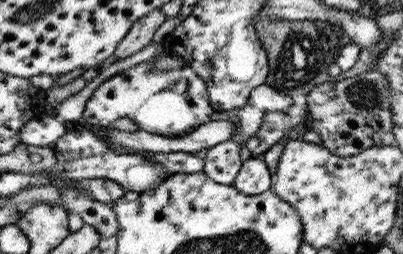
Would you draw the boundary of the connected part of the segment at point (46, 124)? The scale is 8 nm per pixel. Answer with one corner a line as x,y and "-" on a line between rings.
44,114
38,119
32,119
20,129
20,142
36,147
53,145
66,133
63,121

